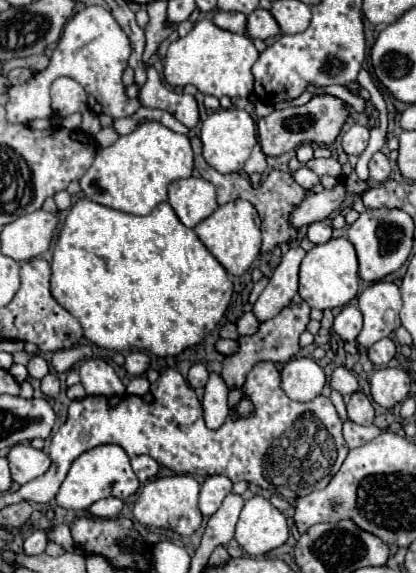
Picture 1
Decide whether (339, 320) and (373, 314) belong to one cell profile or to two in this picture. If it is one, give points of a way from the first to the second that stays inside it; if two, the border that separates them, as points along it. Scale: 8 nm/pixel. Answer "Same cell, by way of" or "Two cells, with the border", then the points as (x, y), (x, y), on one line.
Two cells, with the border (357, 306), (360, 308), (360, 311), (363, 315), (363, 327), (360, 331), (360, 334), (358, 335), (357, 342)

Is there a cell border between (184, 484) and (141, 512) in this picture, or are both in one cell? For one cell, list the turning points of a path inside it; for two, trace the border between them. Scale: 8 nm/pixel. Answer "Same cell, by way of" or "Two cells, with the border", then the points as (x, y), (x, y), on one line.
Same cell, by way of (175, 500), (156, 508)

